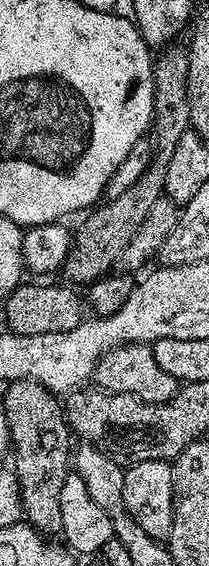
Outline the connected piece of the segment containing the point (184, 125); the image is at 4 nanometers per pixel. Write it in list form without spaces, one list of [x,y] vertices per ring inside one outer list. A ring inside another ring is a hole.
[[[172,51],[162,54],[161,57],[157,56],[152,67],[152,86],[154,103],[150,137],[156,140],[157,161],[156,157],[149,160],[147,169],[136,180],[134,187],[123,191],[117,197],[109,196],[103,203],[97,204],[87,214],[89,217],[81,223],[80,230],[75,230],[72,249],[62,266],[62,273],[69,277],[67,280],[73,286],[84,287],[105,276],[119,262],[122,251],[128,246],[130,239],[134,239],[146,215],[150,215],[150,207],[154,207],[154,203],[158,203],[158,199],[165,196],[164,184],[168,160],[170,155],[174,155],[174,147],[178,139],[182,139],[182,135],[190,129],[187,52]]]

